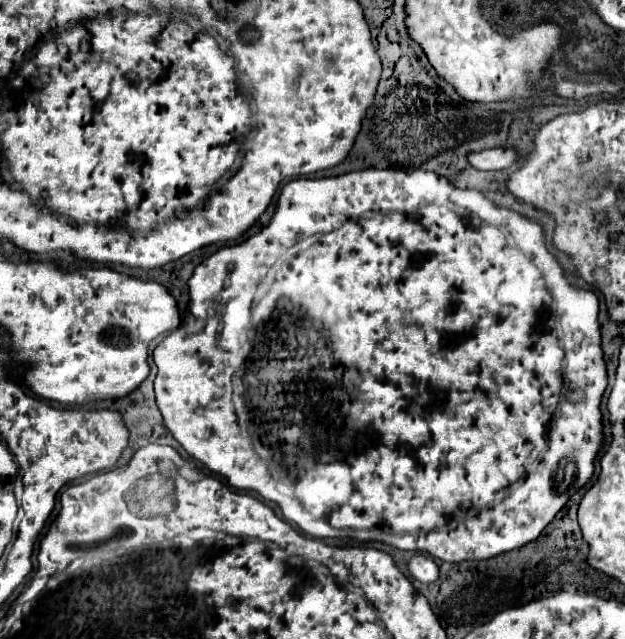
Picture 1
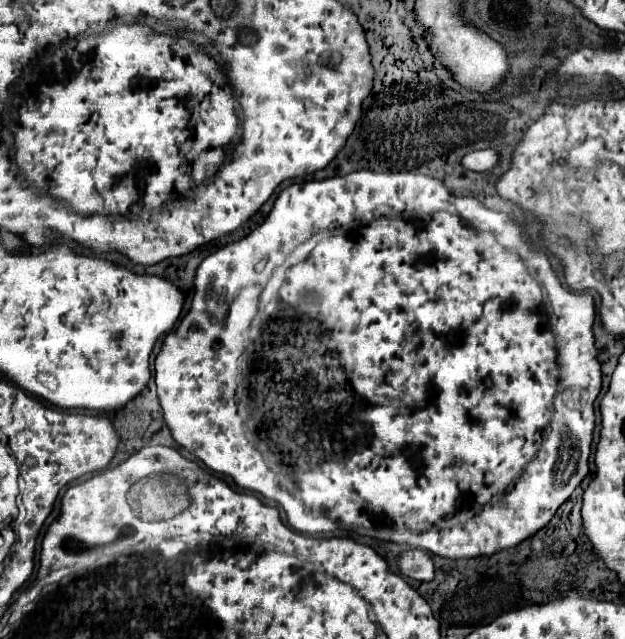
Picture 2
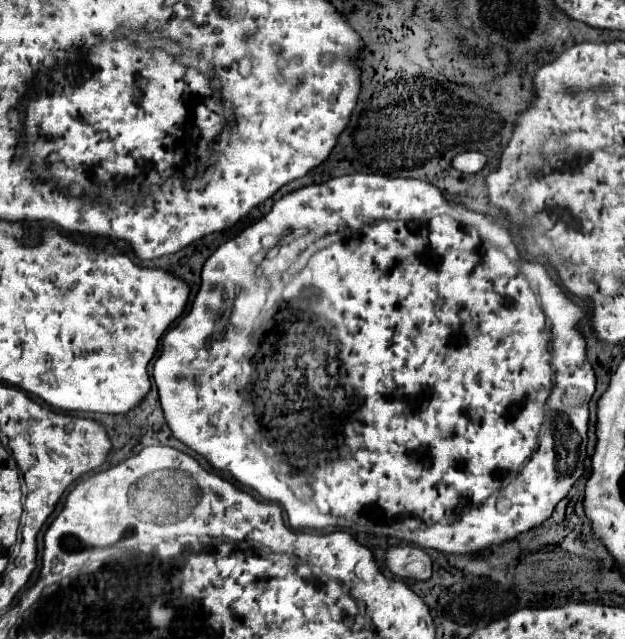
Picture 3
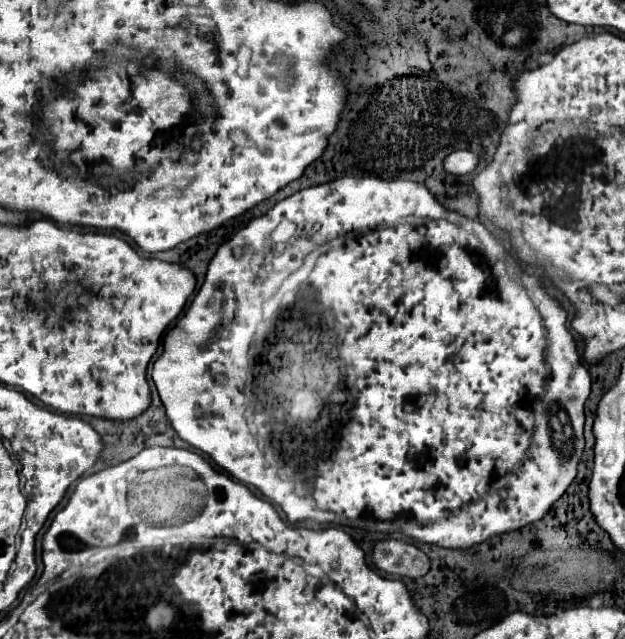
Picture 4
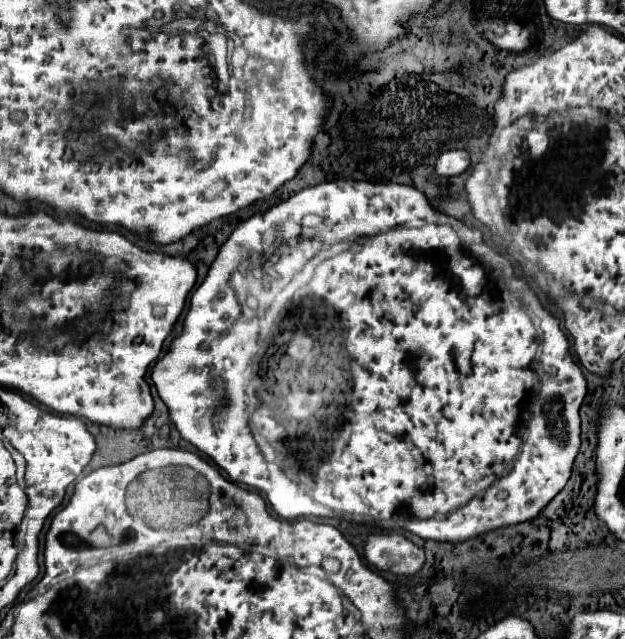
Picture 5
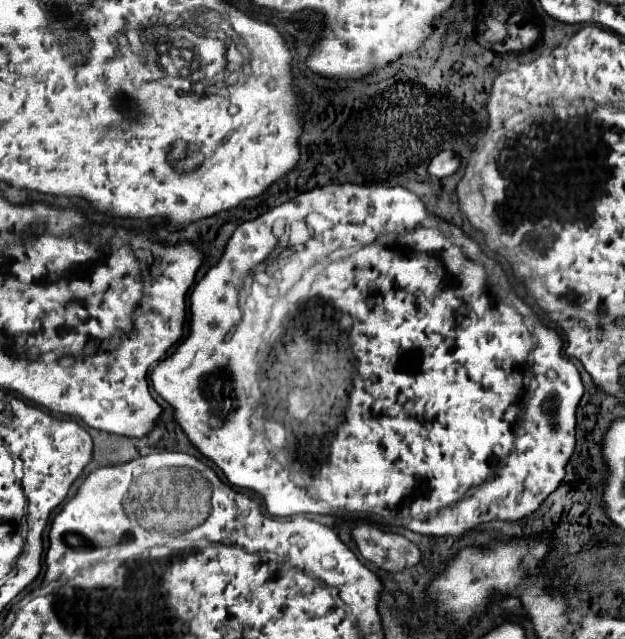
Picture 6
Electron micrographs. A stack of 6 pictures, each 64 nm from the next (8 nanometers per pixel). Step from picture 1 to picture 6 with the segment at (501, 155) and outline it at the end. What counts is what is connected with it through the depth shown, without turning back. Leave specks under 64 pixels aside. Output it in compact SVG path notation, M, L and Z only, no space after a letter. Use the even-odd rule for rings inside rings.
M442 150L438 152L430 164L428 164L428 174L436 176L436 178L444 178L444 176L452 176L460 166L458 156L452 150Z

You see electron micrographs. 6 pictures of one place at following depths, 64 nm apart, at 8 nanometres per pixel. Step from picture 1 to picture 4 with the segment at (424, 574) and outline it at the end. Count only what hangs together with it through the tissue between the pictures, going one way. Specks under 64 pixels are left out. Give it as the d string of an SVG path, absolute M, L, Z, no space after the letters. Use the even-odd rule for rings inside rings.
M386 538L376 542L372 548L372 562L388 574L408 578L420 578L430 568L428 556L414 544L408 544L400 538Z

